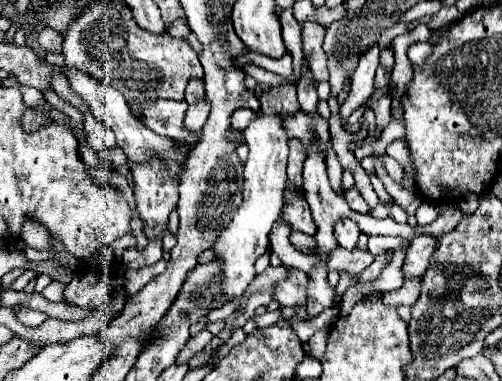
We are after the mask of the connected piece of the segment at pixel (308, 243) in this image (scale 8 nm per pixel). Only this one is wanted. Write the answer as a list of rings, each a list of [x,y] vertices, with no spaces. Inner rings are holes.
[[[292,232],[290,234],[290,242],[292,245],[303,253],[317,252],[317,244],[314,236],[304,234],[302,232]]]

